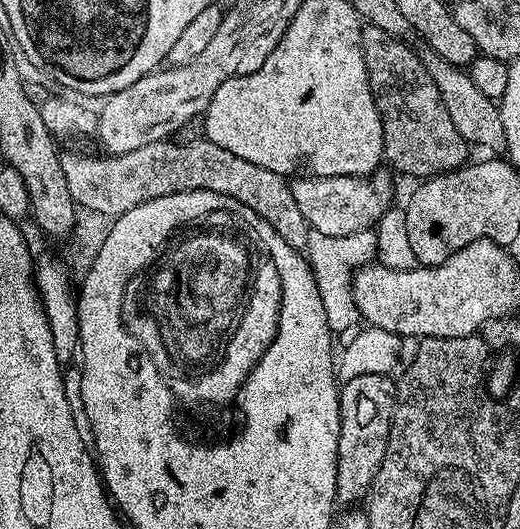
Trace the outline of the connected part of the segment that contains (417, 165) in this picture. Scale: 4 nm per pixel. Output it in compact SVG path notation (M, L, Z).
M365 23L361 27L362 58L366 62L368 85L382 122L384 160L389 164L387 167L397 168L404 176L420 176L416 178L440 176L443 172L463 168L470 160L470 145L462 138L462 134L458 134L454 122L450 122L450 114L446 114L446 106L442 106L442 94L438 94L434 78L430 78L415 51L411 47L408 49L404 43L401 37L386 34L386 30L378 30L378 26L373 24Z

